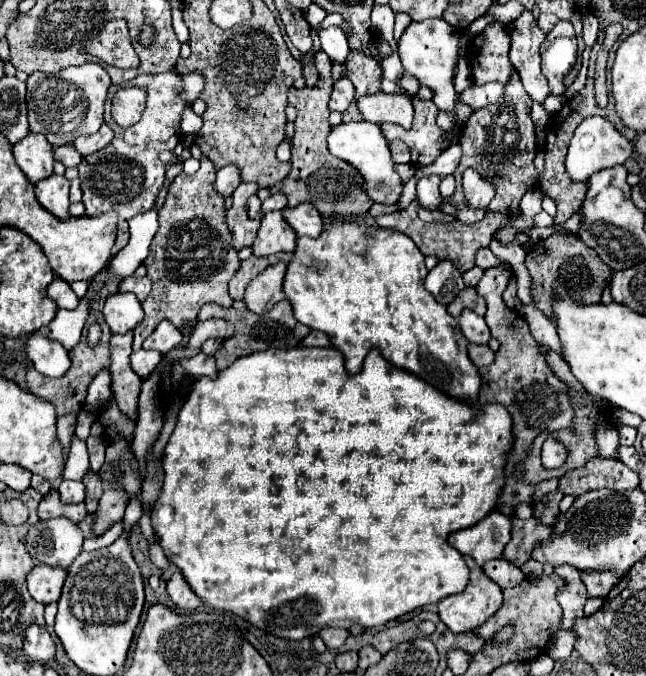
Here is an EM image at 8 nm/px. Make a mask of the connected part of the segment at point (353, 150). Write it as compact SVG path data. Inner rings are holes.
M342 122L340 126L332 126L328 134L328 148L332 156L350 162L366 180L366 192L374 202L380 204L396 204L402 192L402 180L394 170L394 160L388 150L388 142L380 132L378 124L372 122Z

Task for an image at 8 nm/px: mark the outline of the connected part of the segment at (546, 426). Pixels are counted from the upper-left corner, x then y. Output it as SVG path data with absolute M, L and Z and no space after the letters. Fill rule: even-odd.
M502 262L496 268L484 270L484 276L476 284L476 292L488 304L484 318L486 318L486 324L490 326L492 338L496 338L502 344L500 350L496 352L496 360L490 366L480 370L482 390L480 390L478 406L482 410L486 404L502 404L510 412L512 424L514 424L514 444L508 452L508 464L504 468L506 484L504 484L500 498L498 498L498 510L502 510L506 516L512 516L518 504L522 504L522 502L536 504L536 500L542 500L548 492L554 492L558 488L558 478L550 478L550 480L544 480L534 486L528 486L524 482L516 482L512 476L512 468L516 462L520 462L524 458L532 440L538 434L556 432L562 428L572 428L572 404L568 400L568 386L550 372L550 366L546 364L538 342L532 338L530 328L526 326L526 320L516 310L510 310L504 304L502 292L506 290L510 276L512 276L510 264Z

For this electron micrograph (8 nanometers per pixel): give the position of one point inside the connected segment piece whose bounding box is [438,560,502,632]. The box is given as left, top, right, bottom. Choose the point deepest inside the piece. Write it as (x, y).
(461, 612)

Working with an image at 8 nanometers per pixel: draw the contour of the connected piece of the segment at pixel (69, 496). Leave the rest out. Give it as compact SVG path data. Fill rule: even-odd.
M62 480L58 492L60 492L60 498L64 504L80 504L86 498L84 484L76 482L76 480Z

